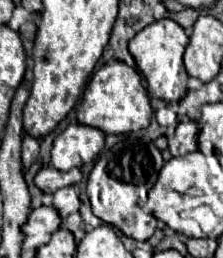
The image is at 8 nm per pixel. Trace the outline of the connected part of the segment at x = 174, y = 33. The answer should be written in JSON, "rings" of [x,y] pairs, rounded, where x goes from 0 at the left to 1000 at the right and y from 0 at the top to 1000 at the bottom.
{"rings":[[[758,66],[686,81],[677,97],[632,112],[578,159],[578,198],[614,244],[619,271],[659,314],[668,368],[713,376],[731,391],[803,391],[839,360],[839,298],[848,291],[839,291],[830,252],[821,252],[830,182],[839,182],[830,112]]]}

